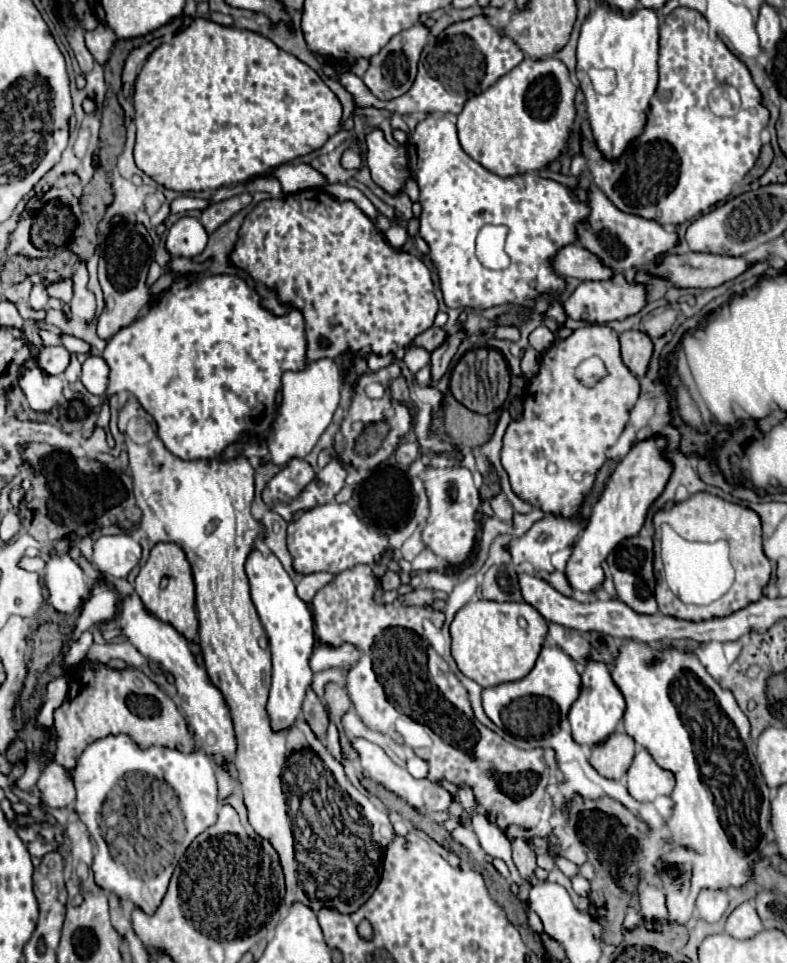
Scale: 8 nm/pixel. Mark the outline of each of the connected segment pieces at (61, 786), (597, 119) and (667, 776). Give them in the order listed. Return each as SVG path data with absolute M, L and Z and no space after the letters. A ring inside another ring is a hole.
M51 763L39 777L37 781L39 793L41 793L41 803L47 807L67 807L75 799L75 789L73 789L73 779L69 771L57 763Z
M597 5L597 9L587 17L587 21L581 27L579 45L577 45L577 79L579 79L581 91L585 95L587 117L589 117L593 141L607 161L617 161L625 153L627 145L631 141L635 141L645 129L649 101L657 87L657 41L659 41L659 19L653 9L637 9L635 13L625 17L621 13L613 13L611 9L605 9L605 5ZM591 67L609 67L615 71L617 85L615 85L613 93L597 95L593 91L589 77L587 77L587 71Z
M643 747L637 749L635 759L627 771L627 789L637 801L653 801L659 795L671 795L675 777L671 771L661 769L649 751Z

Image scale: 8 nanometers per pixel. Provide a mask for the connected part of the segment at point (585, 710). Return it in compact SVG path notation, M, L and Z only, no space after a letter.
M589 661L585 665L585 671L581 675L583 679L583 687L581 687L581 695L579 699L571 705L569 711L569 723L573 729L573 739L579 745L589 745L595 747L599 743L603 743L617 727L617 723L621 721L623 713L625 713L625 699L621 695L621 691L617 689L617 685L611 679L609 669L603 663L595 663Z

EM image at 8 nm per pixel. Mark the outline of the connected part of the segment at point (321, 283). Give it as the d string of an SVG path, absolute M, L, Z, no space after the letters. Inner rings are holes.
M305 189L305 191L299 191L299 193L291 193L291 195L285 195L281 199L265 199L261 201L243 221L241 229L239 229L239 239L237 239L237 253L231 253L233 259L235 259L235 267L247 271L251 275L253 281L259 281L271 289L275 289L277 293L277 299L279 303L285 303L285 305L291 305L295 309L299 309L305 317L305 335L307 335L307 359L309 361L317 361L321 357L329 357L329 359L339 359L341 355L345 353L351 353L355 359L357 357L367 357L369 353L375 353L375 355L387 355L387 353L395 353L399 359L405 355L405 347L419 335L423 333L425 329L429 329L433 325L433 319L437 315L437 299L433 295L433 281L431 281L431 273L429 269L425 267L425 263L411 255L411 253L405 253L401 249L395 249L387 243L385 235L375 227L375 223L351 201L337 201L335 197L331 197L327 191L323 189ZM325 337L329 339L329 347L327 349L321 349L317 345L317 341Z

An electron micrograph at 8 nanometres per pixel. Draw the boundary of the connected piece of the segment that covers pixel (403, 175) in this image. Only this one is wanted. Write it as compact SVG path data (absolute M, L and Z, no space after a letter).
M371 127L365 137L365 145L371 179L389 193L397 193L399 189L403 189L403 183L409 177L407 157L403 157L405 149L389 145L379 127Z

